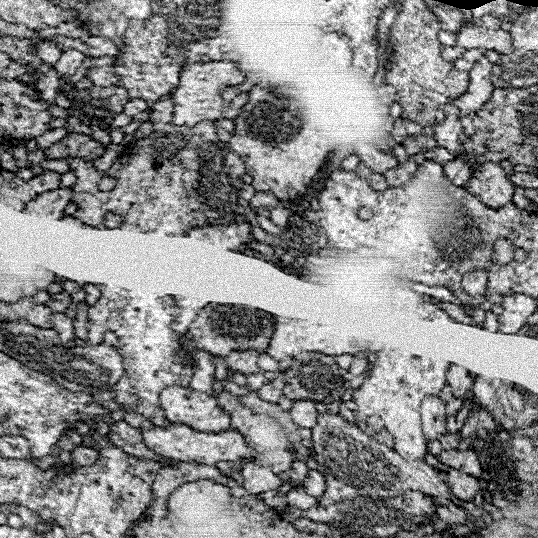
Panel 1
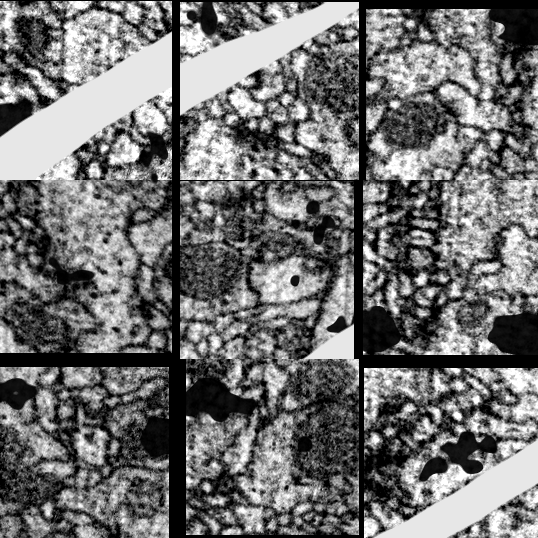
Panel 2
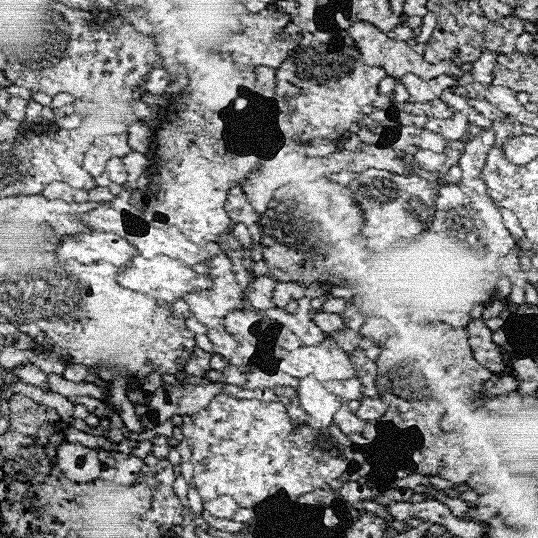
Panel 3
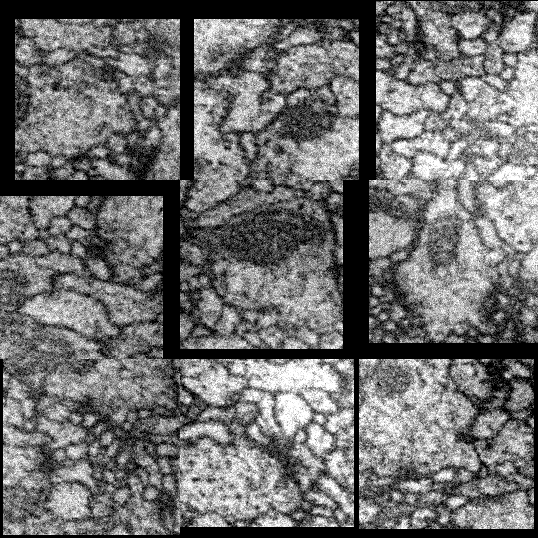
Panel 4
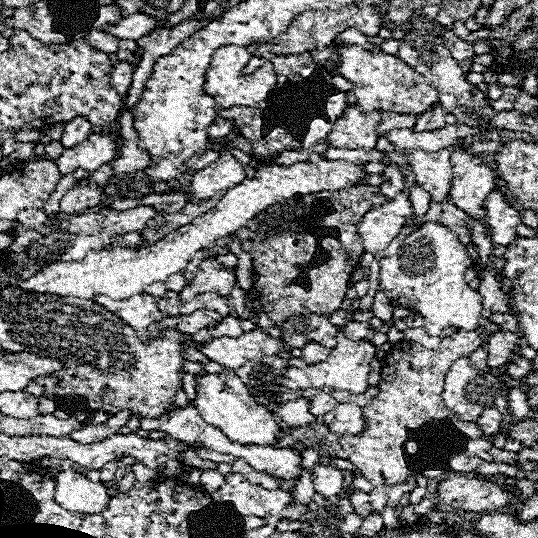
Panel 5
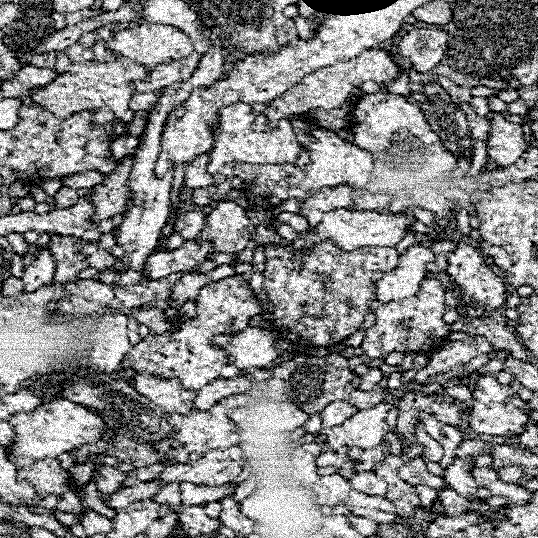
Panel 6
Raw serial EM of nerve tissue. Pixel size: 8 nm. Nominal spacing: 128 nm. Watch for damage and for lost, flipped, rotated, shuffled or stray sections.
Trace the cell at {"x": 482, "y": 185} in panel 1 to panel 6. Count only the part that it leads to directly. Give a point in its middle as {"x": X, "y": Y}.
{"x": 480, "y": 285}

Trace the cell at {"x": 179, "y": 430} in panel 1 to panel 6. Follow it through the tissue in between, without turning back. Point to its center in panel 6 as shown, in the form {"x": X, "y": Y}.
{"x": 367, "y": 430}

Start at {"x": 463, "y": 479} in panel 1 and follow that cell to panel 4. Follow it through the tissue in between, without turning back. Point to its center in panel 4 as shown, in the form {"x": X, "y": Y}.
{"x": 522, "y": 395}

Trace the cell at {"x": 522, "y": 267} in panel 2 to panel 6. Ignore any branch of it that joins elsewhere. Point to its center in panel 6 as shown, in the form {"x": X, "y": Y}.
{"x": 236, "y": 142}

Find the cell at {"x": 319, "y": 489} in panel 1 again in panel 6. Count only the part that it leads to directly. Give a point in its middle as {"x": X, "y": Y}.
{"x": 368, "y": 482}

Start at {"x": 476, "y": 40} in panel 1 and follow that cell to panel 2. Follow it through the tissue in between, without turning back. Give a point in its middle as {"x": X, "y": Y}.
{"x": 275, "y": 381}

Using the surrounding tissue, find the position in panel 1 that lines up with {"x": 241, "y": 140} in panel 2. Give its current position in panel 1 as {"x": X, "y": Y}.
{"x": 257, "y": 517}

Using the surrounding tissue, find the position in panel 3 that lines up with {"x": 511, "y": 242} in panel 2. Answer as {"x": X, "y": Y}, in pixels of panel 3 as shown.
{"x": 239, "y": 8}

